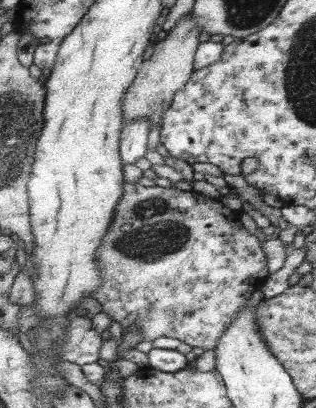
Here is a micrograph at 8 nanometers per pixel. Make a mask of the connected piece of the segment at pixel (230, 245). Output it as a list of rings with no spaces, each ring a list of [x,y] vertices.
[[[126,182],[124,184],[125,192],[121,197],[117,207],[116,217],[109,227],[108,233],[104,236],[102,247],[97,253],[97,260],[103,271],[102,285],[92,294],[97,302],[102,306],[102,312],[110,315],[112,321],[120,323],[123,333],[128,329],[136,327],[142,333],[142,341],[154,342],[156,339],[168,337],[178,339],[192,347],[200,347],[204,350],[214,350],[219,344],[220,339],[226,334],[228,326],[234,323],[240,310],[248,305],[249,299],[253,297],[256,290],[271,275],[268,265],[266,265],[266,251],[264,245],[260,246],[260,239],[244,228],[240,221],[241,211],[229,209],[220,202],[220,199],[214,200],[212,197],[196,193],[194,190],[183,191],[174,186],[159,187],[158,185],[146,187],[137,182]]]

